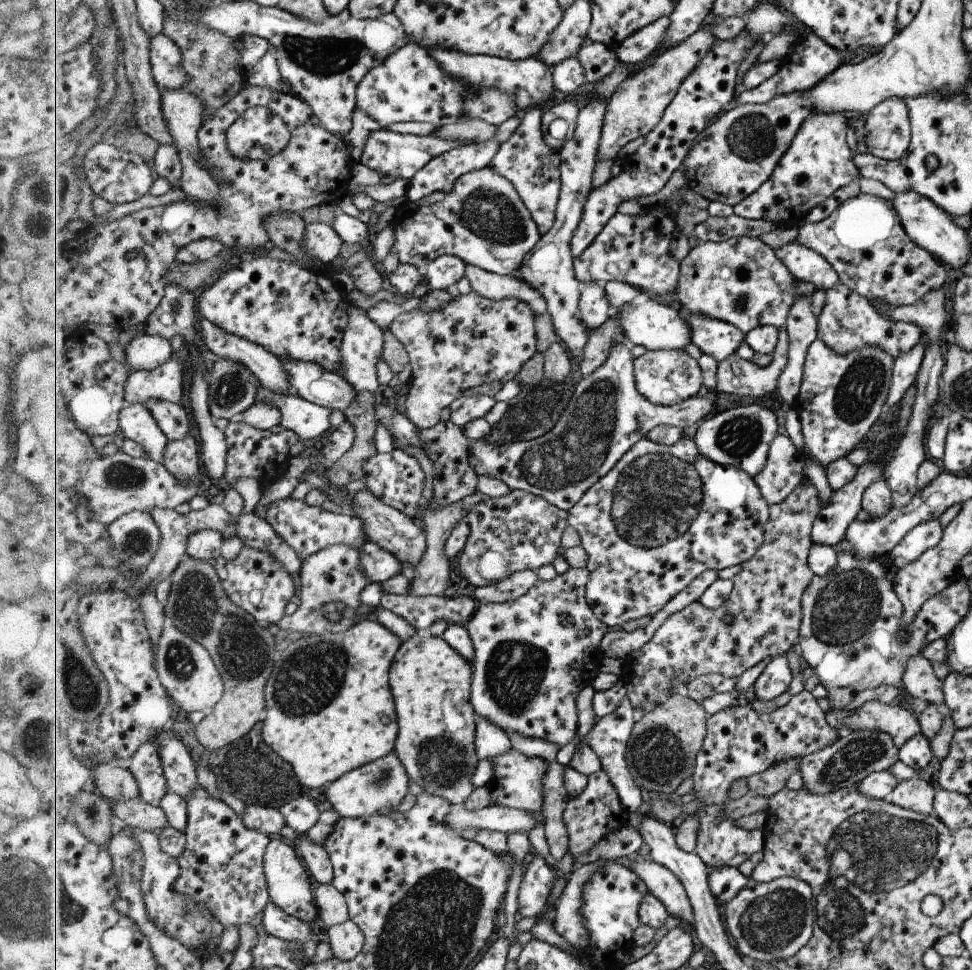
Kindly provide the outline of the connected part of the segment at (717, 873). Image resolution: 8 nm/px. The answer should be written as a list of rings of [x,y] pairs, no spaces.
[[[725,866],[712,868],[709,872],[709,886],[720,904],[733,900],[739,892],[749,887],[749,878],[739,869]]]

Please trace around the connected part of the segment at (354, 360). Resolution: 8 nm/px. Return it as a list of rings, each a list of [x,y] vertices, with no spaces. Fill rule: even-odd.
[[[351,305],[349,309],[349,326],[342,339],[339,348],[341,376],[353,386],[353,390],[357,392],[375,392],[380,385],[380,378],[377,374],[377,364],[381,362],[383,356],[383,346],[385,346],[384,328],[377,326],[367,310],[359,308],[359,306]]]

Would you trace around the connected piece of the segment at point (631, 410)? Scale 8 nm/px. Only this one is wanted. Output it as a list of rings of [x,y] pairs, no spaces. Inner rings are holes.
[[[621,340],[605,364],[577,384],[567,410],[553,430],[533,441],[505,445],[491,444],[487,439],[472,442],[469,464],[478,476],[503,480],[511,490],[521,489],[571,511],[584,499],[589,488],[609,474],[627,452],[657,426],[694,427],[714,412],[714,402],[705,396],[673,406],[653,404],[637,390],[635,360],[631,344]]]

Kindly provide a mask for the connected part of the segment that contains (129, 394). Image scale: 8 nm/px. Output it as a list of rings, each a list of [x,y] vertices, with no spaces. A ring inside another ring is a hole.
[[[176,358],[153,371],[133,371],[127,380],[126,401],[128,404],[149,400],[178,403],[185,390],[183,382],[183,364]]]

